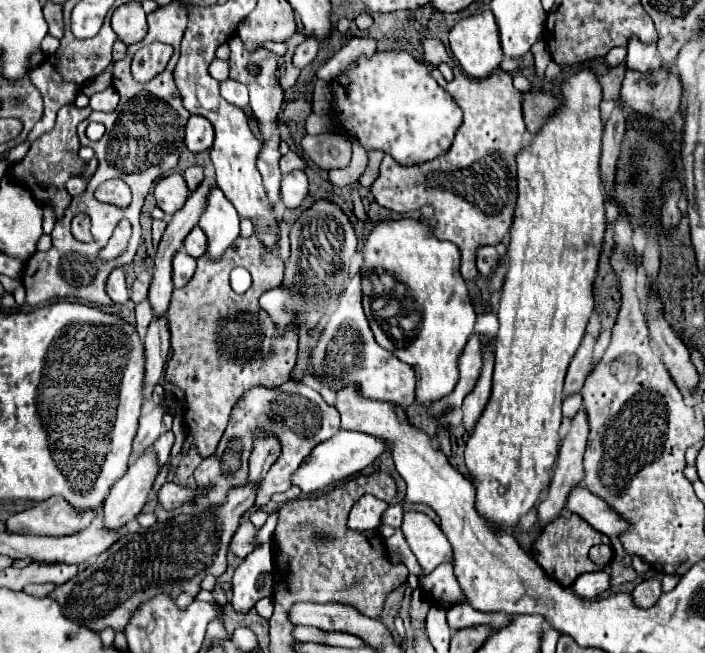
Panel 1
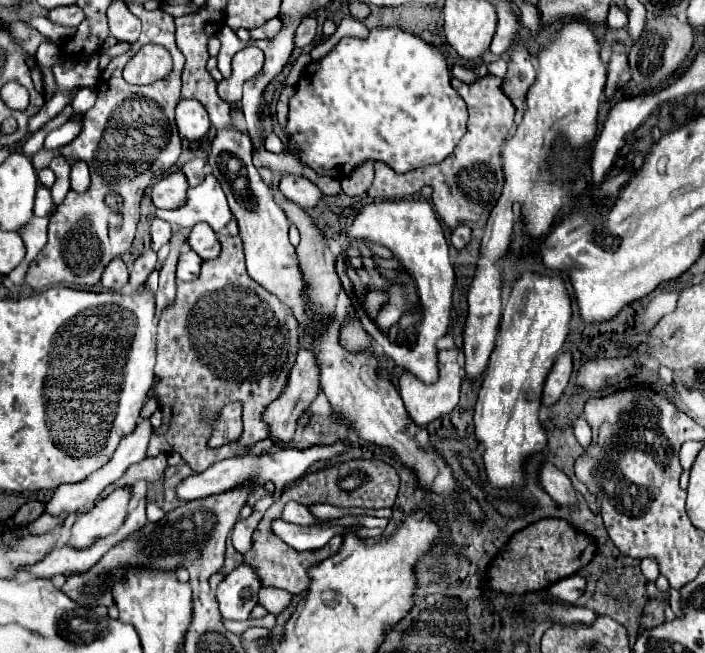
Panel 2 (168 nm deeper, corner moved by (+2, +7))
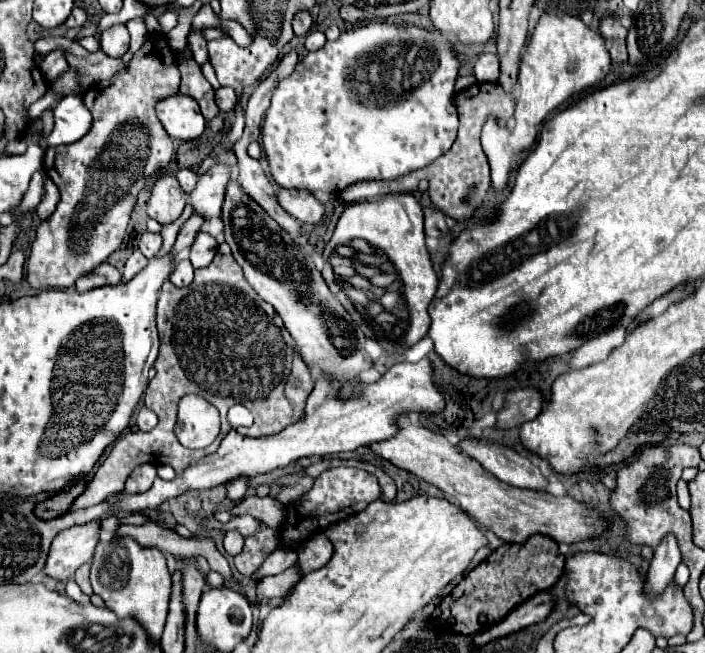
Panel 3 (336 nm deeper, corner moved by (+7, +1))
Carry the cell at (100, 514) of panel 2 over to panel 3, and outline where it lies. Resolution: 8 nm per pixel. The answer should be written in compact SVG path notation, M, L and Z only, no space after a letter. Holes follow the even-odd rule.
M99 522L73 526L59 532L51 544L43 574L61 582L73 578L75 570L91 562L93 550L99 542Z

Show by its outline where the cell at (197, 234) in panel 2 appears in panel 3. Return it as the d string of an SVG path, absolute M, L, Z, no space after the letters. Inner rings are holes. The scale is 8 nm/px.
M199 232L193 246L191 246L191 254L189 260L193 264L193 268L205 268L211 264L213 256L217 252L217 242L213 236L209 236L207 232Z

